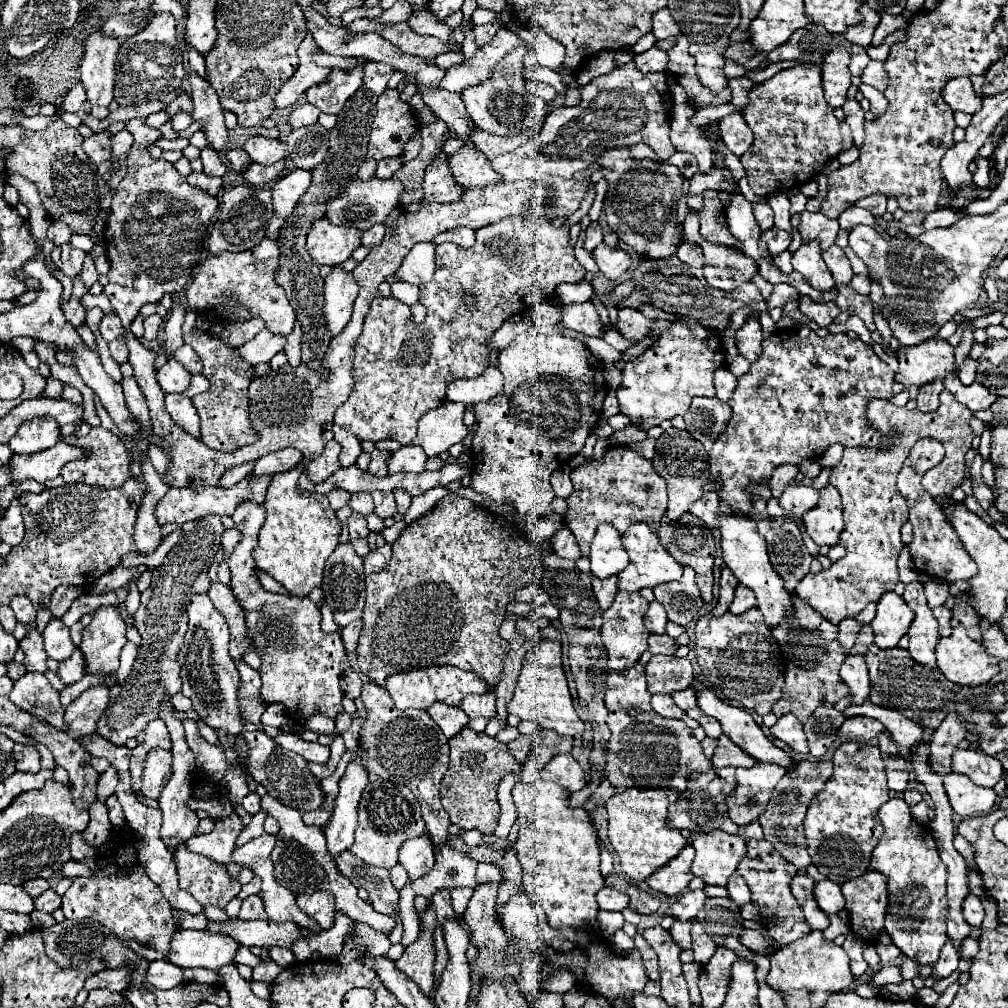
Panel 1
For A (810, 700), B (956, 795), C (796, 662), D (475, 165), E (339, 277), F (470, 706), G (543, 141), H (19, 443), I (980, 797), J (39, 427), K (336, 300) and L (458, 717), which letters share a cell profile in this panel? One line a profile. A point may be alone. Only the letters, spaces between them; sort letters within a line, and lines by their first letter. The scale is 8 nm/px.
A C
B I
D
E K
F
G
H J
L

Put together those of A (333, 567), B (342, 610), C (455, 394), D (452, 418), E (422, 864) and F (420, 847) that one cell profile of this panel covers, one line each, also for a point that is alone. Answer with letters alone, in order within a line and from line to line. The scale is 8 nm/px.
A B
C
D
E F

